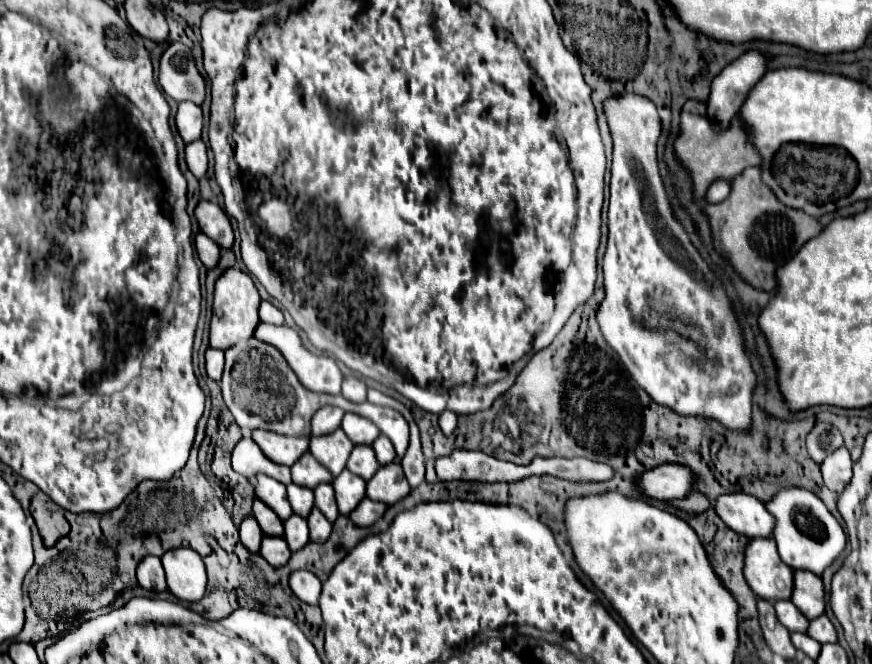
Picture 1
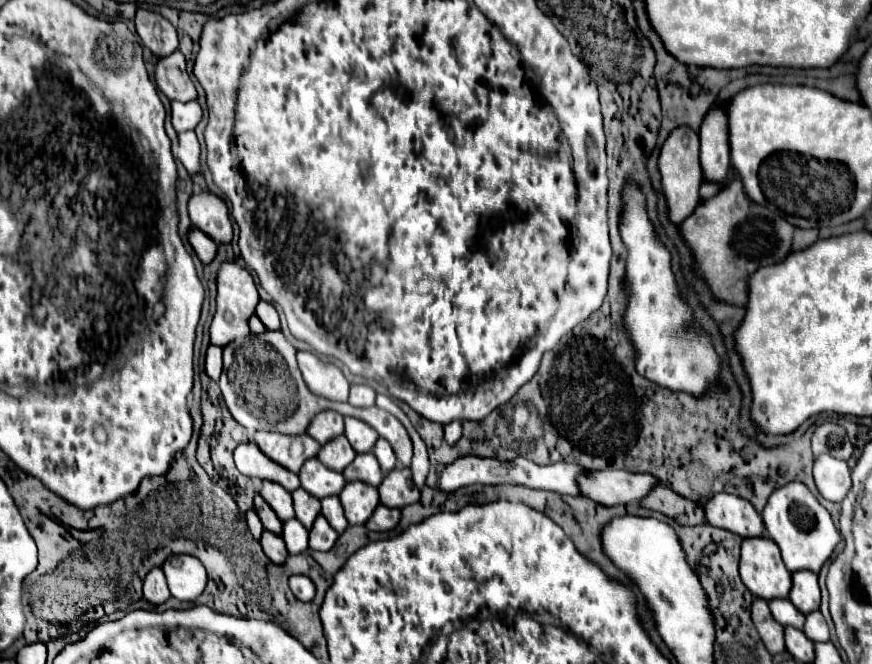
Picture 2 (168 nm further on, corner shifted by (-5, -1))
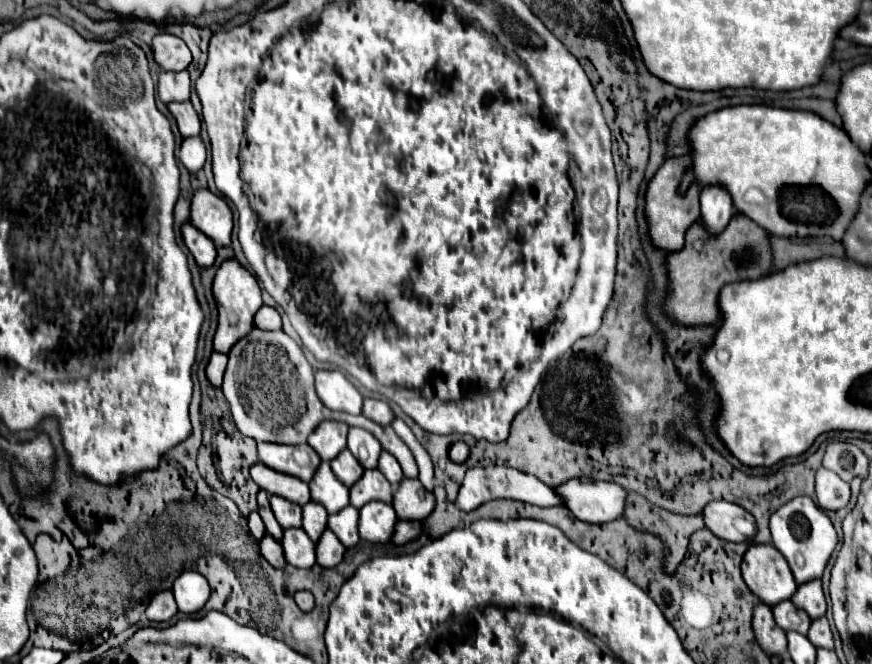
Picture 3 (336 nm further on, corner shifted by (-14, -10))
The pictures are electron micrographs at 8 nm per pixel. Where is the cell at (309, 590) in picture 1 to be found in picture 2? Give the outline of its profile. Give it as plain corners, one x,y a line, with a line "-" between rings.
293,575
289,579
289,587
293,591
293,595
299,599
299,601
311,601
315,591
313,591
313,581
305,575

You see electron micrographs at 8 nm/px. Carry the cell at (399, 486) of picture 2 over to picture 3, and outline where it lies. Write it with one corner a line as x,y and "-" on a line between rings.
404,478
394,494
392,508
400,520
424,520
434,510
434,494
422,488
420,480

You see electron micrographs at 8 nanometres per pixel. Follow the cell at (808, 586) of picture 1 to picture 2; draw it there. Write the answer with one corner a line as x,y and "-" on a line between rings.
813,571
793,573
793,587
789,591
789,601
803,615
809,615
811,611
819,609
821,591
819,591
819,583
817,583
817,575

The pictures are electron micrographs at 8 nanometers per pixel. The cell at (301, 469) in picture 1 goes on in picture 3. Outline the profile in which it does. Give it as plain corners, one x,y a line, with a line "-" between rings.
322,462
314,478
310,480
310,494
314,502
322,504
328,510
328,514
340,512
350,504
348,488
334,476
328,462

